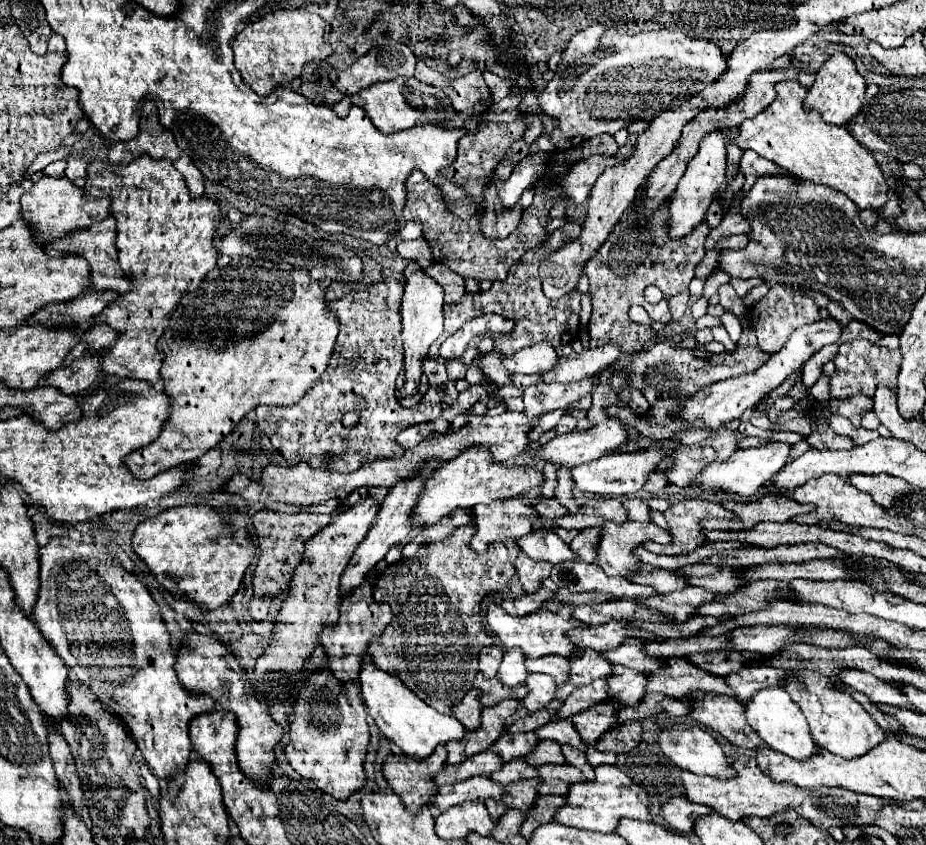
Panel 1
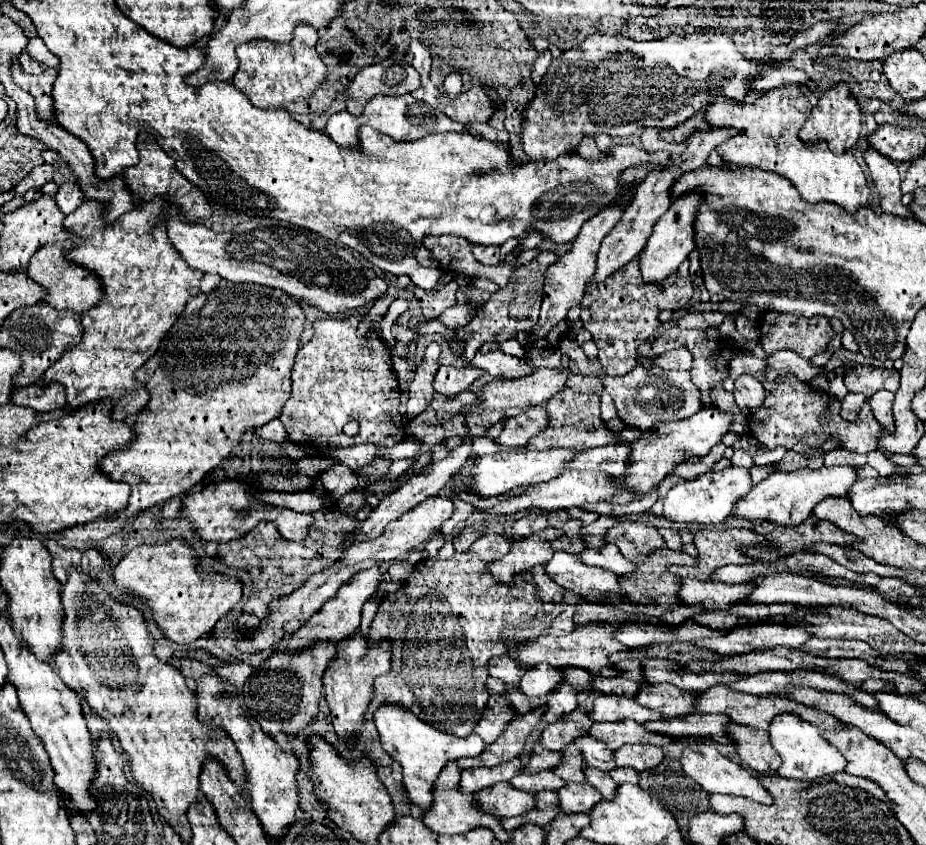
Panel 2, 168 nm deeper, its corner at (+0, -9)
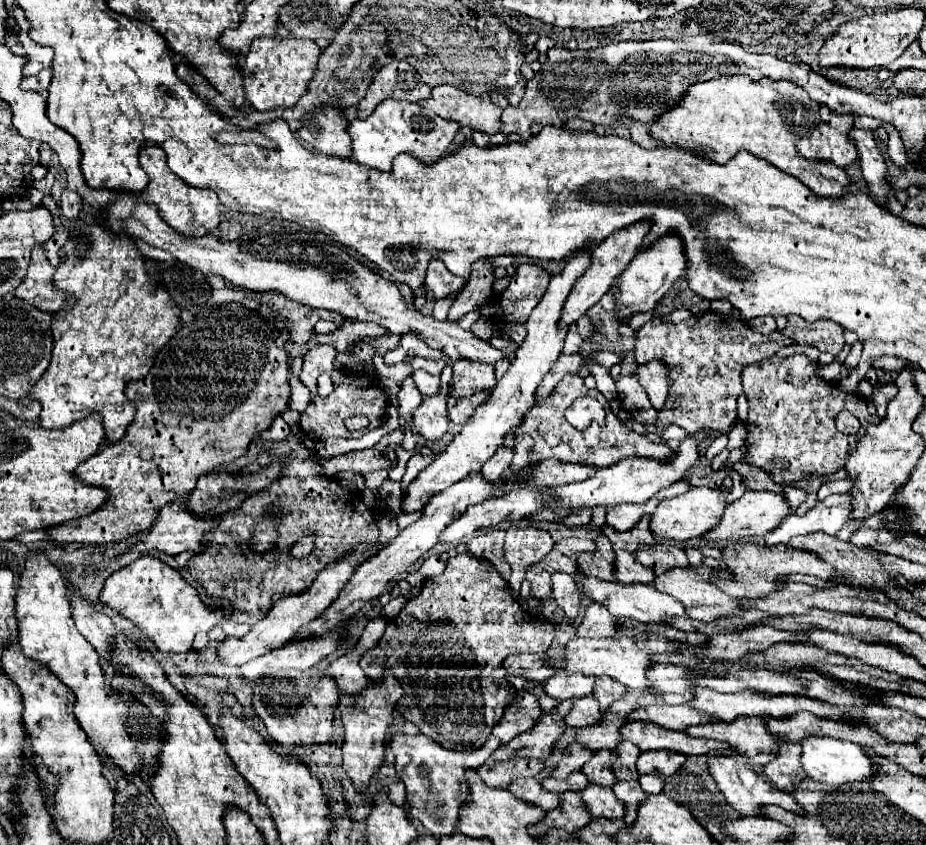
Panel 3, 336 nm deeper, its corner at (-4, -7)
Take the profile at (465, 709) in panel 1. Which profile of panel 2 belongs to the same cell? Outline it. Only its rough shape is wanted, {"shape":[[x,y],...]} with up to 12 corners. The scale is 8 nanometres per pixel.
{"shape":[[489,698],[473,732],[491,744],[515,718],[509,700]]}

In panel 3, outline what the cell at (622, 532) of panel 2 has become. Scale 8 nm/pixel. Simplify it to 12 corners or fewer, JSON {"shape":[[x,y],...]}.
{"shape":[[665,544],[645,546],[635,556],[655,574],[691,566],[685,552]]}

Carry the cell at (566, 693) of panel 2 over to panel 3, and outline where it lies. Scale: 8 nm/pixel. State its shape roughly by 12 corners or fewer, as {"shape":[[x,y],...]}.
{"shape":[[597,698],[575,700],[565,724],[587,728],[601,722]]}

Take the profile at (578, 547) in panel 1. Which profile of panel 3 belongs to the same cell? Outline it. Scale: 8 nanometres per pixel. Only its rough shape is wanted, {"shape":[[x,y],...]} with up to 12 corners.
{"shape":[[633,554],[617,556],[615,578],[621,584],[653,584],[655,572]]}

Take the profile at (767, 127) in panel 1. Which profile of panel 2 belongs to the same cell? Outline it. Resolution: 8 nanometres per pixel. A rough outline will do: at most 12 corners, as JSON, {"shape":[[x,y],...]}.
{"shape":[[797,86],[753,104],[713,96],[711,126],[743,130],[729,164],[785,176],[809,202],[847,212],[873,192],[851,152],[805,144]]}

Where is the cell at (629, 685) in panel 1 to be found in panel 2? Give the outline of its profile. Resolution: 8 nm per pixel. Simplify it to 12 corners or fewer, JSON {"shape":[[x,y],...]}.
{"shape":[[641,684],[633,700],[675,718],[693,712],[693,692]]}

